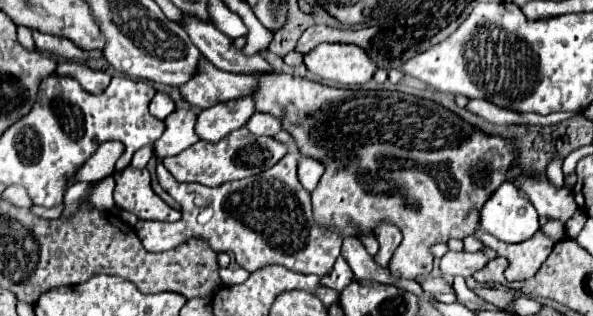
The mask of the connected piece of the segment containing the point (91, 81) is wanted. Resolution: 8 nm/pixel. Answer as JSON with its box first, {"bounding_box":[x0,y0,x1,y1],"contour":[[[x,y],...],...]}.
{"bounding_box":[56,62,112,94],"contour":[[[60,62],[56,70],[58,70],[58,74],[76,78],[80,82],[80,86],[90,94],[100,94],[102,90],[108,88],[108,84],[112,80],[112,76],[108,76],[106,72],[92,70],[90,66],[80,64],[80,62]]]}

